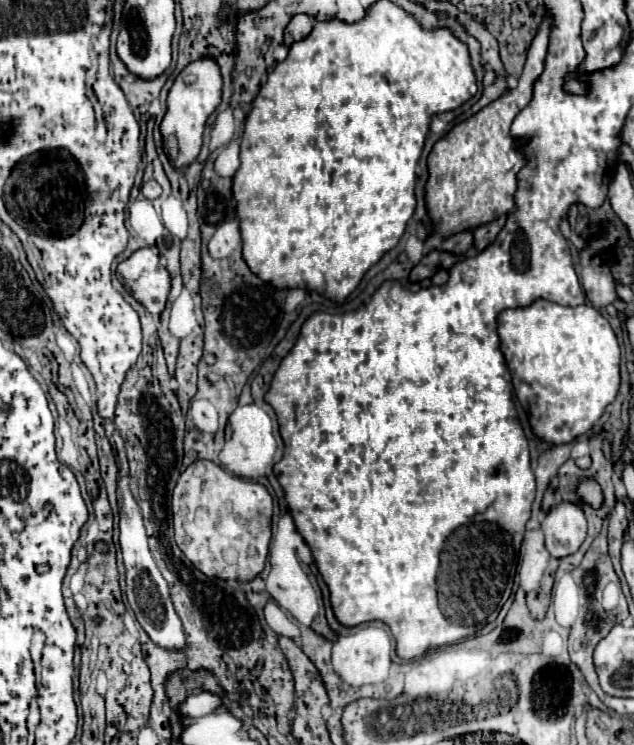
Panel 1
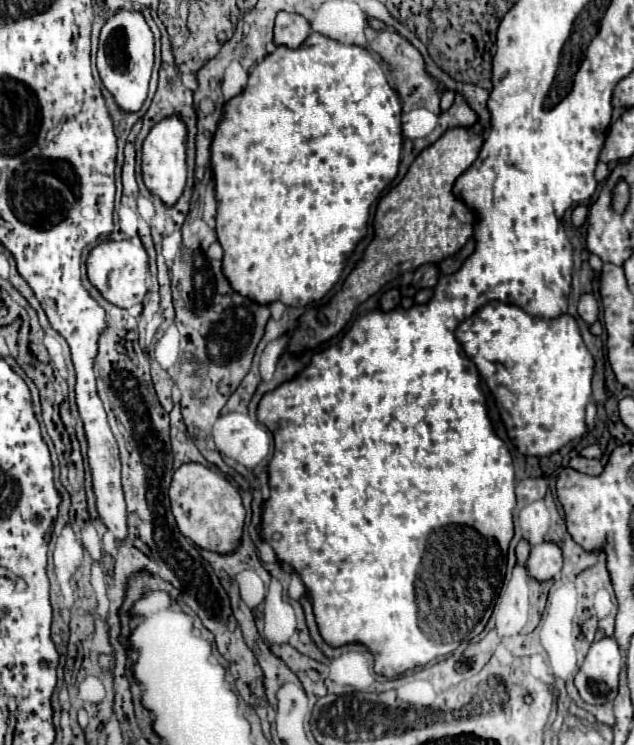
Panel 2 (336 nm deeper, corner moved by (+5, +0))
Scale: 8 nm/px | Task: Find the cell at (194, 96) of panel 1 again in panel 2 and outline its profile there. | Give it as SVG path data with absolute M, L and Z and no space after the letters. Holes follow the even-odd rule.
M166 116L160 120L144 140L142 146L142 178L148 190L164 200L166 204L176 204L186 184L186 136L188 128L180 116Z

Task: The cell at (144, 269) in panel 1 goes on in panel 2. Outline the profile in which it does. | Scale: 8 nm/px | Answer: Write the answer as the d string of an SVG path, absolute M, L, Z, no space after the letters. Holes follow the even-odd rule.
M140 238L122 240L122 242L100 242L96 248L92 248L88 256L88 278L90 282L104 294L106 300L110 300L118 308L132 308L136 304L144 302L144 296L148 292L146 280L148 280L148 254L140 242Z

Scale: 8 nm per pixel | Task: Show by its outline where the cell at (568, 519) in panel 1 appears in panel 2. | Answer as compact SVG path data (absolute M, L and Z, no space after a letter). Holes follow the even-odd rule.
M542 542L532 546L530 558L526 562L530 576L536 580L556 578L562 570L562 550L554 542Z

